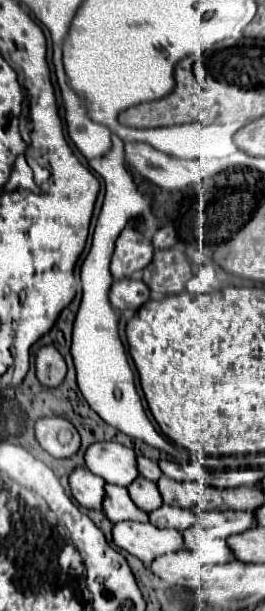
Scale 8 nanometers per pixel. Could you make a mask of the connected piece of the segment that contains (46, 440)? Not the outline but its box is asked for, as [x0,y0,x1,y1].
[34,418,80,458]

